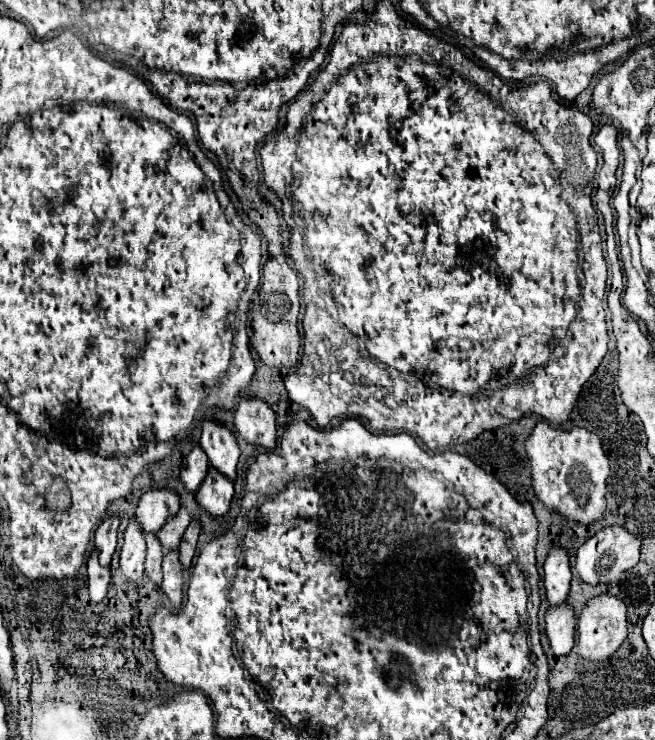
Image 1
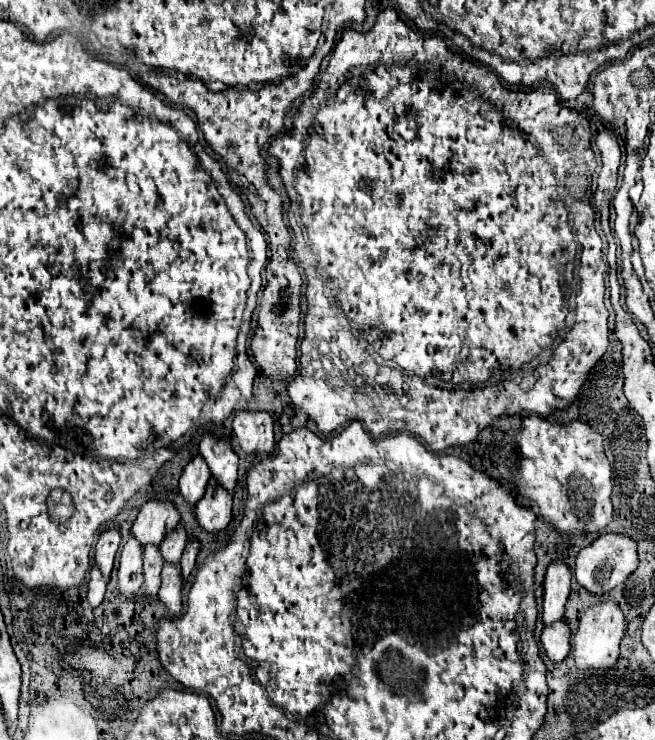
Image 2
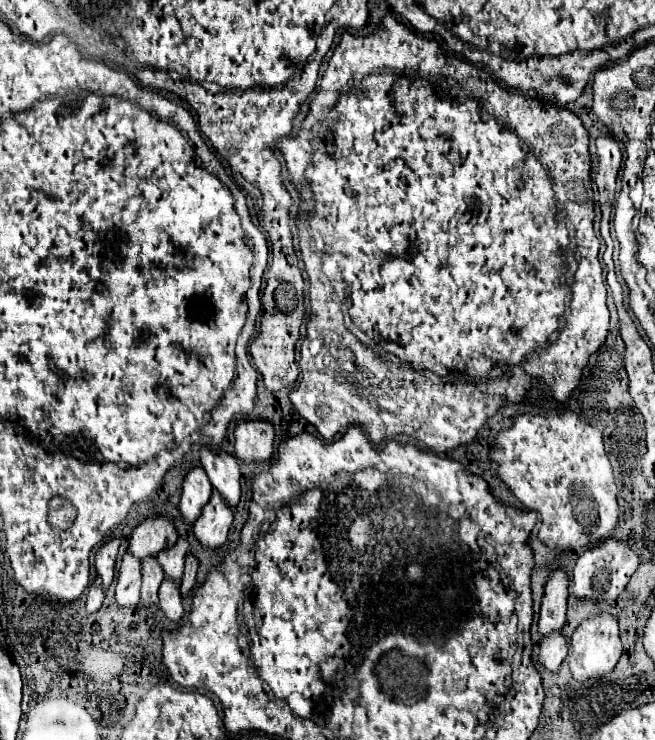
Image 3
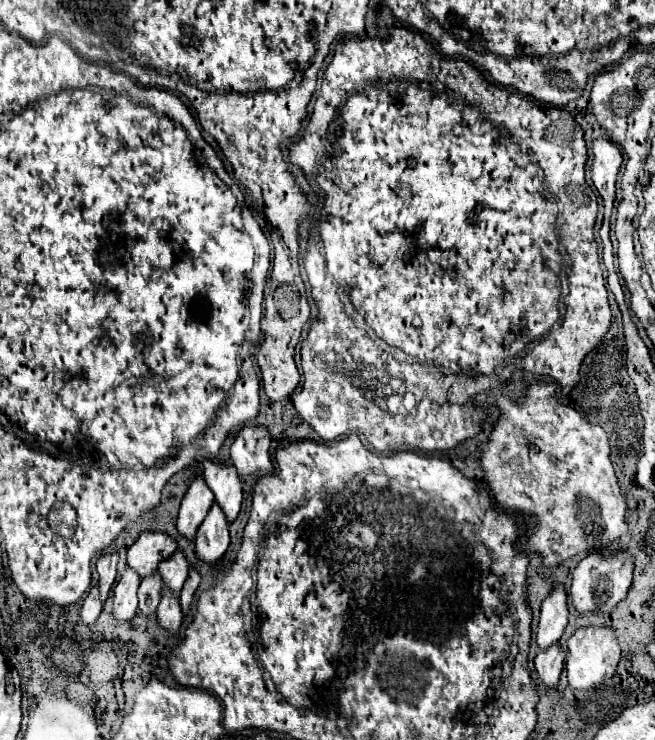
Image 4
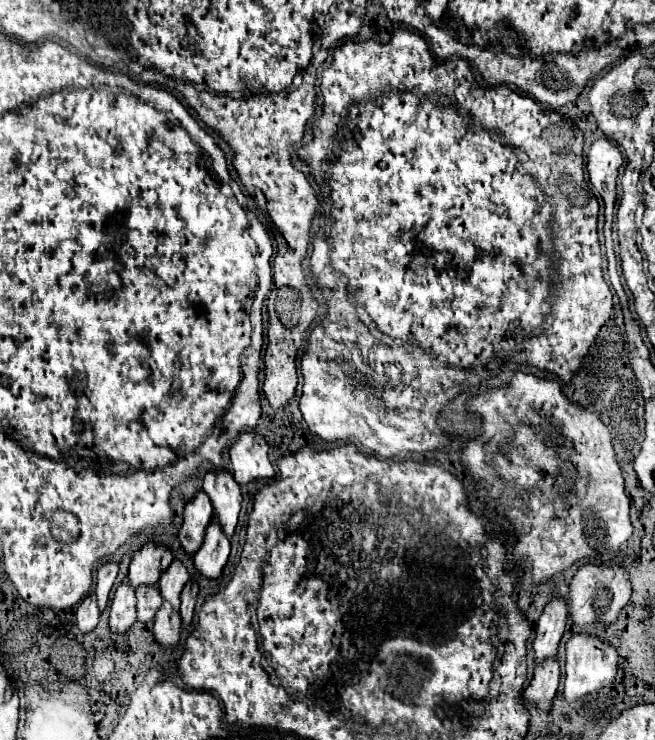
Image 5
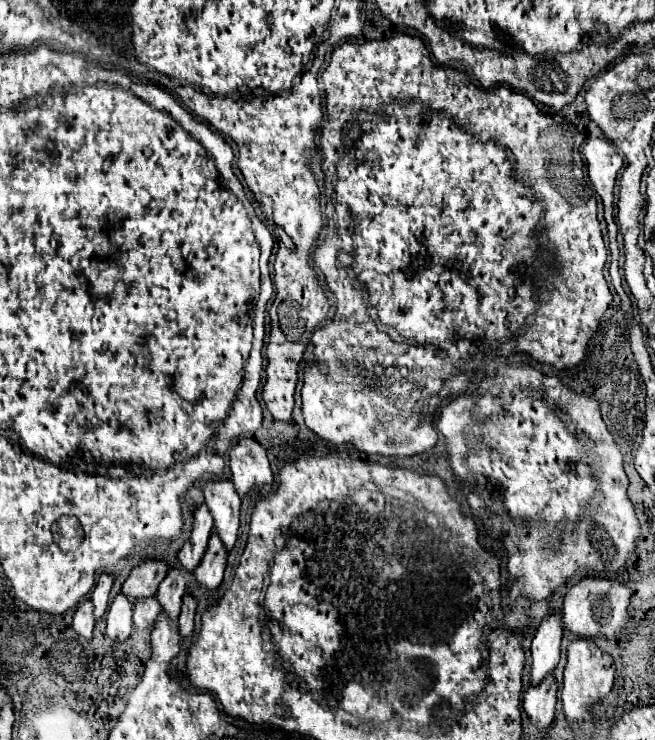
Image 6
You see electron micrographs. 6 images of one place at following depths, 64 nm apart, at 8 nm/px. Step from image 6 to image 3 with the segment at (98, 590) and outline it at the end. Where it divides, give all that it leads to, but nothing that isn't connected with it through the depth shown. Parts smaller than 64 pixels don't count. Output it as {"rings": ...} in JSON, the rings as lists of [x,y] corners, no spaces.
{"rings":[[[110,540],[106,542],[98,552],[96,552],[96,572],[102,578],[102,588],[108,590],[108,586],[112,584],[114,578],[114,564],[116,564],[116,554],[118,554],[118,546],[120,540]]]}

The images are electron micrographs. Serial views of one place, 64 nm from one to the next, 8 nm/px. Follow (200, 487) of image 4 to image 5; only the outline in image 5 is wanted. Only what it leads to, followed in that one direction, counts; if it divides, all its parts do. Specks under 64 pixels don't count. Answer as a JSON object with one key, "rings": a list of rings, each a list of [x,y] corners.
{"rings":[[[200,492],[196,498],[192,498],[186,504],[184,526],[180,528],[180,536],[178,536],[184,554],[194,556],[200,550],[200,544],[204,542],[204,532],[212,522],[212,518],[214,518],[214,510],[204,492]]]}

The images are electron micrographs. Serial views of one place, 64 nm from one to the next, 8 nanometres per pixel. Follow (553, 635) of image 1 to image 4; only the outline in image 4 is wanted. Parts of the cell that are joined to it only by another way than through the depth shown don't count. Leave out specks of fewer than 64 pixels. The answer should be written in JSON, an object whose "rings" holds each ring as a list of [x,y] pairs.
{"rings":[[[558,644],[548,648],[546,652],[538,652],[534,658],[534,666],[538,672],[538,680],[548,688],[556,690],[558,678],[562,674],[562,664],[564,664],[564,652]]]}

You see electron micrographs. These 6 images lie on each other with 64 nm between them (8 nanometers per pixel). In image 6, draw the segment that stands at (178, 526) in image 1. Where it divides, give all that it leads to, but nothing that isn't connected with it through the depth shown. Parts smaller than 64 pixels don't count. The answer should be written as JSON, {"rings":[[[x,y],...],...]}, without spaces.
{"rings":[[[172,568],[172,570],[168,570],[168,576],[160,582],[160,588],[158,588],[158,594],[156,594],[156,600],[162,606],[162,612],[172,622],[176,622],[178,614],[180,614],[182,596],[184,596],[184,590],[186,590],[184,584],[186,584],[186,580],[184,580],[182,570]]]}

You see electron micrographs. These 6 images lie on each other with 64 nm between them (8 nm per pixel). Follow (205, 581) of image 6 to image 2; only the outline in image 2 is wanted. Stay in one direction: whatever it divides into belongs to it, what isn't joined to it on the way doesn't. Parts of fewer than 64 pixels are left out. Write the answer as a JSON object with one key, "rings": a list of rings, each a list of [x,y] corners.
{"rings":[[[210,478],[204,498],[196,504],[196,518],[200,528],[208,534],[226,530],[232,520],[232,496],[218,486],[214,478]]]}

